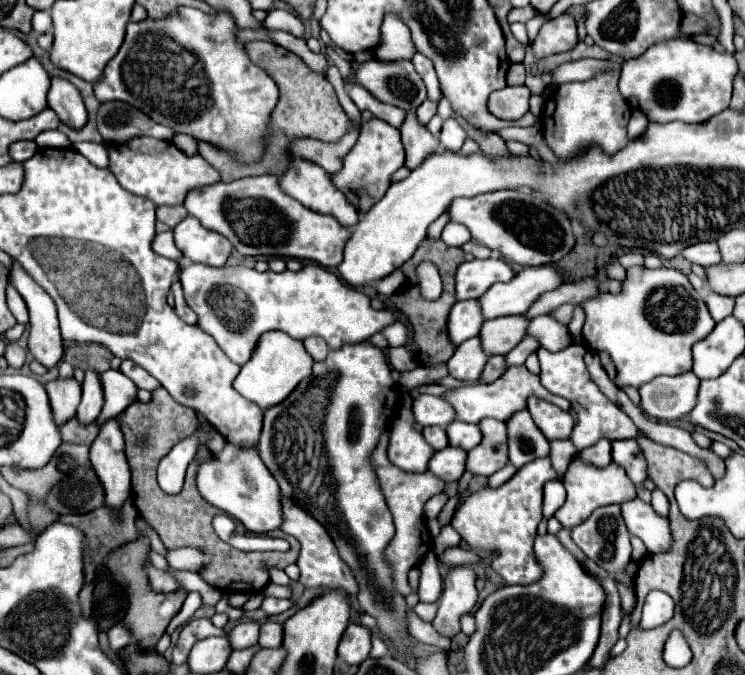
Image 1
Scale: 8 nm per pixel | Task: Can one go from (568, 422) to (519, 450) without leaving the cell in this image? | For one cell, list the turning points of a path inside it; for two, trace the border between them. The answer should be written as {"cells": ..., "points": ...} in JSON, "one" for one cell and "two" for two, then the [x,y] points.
{"cells":"two","points":[[526,408],[538,429],[551,442]]}

